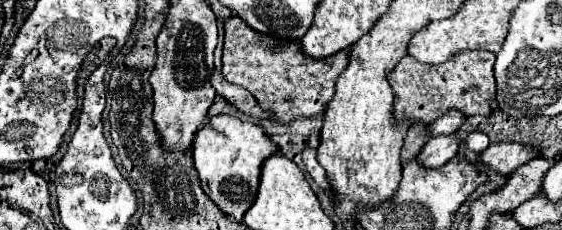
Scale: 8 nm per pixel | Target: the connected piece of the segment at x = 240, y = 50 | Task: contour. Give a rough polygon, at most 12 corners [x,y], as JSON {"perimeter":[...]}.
{"perimeter":[[224,20],[222,74],[288,124],[322,114],[348,50]]}

